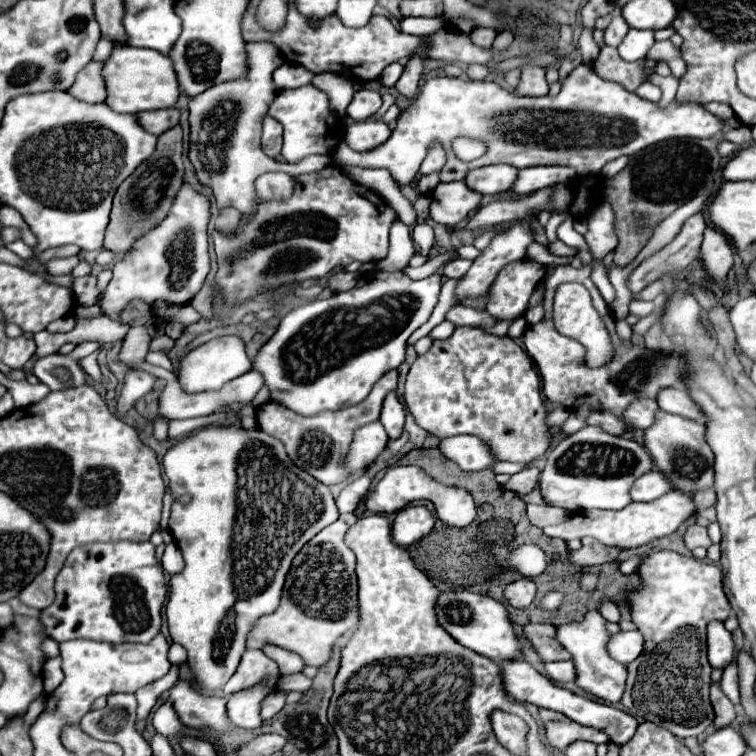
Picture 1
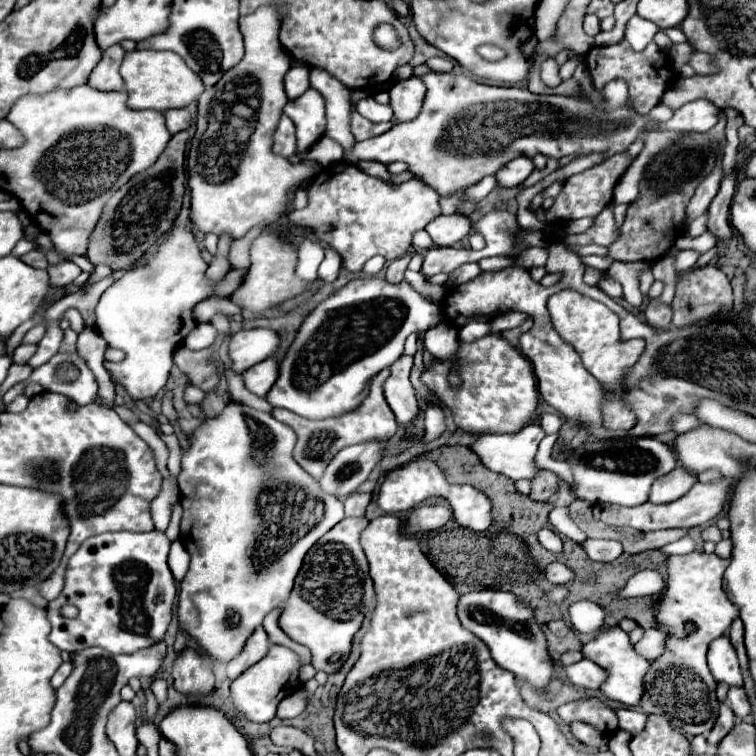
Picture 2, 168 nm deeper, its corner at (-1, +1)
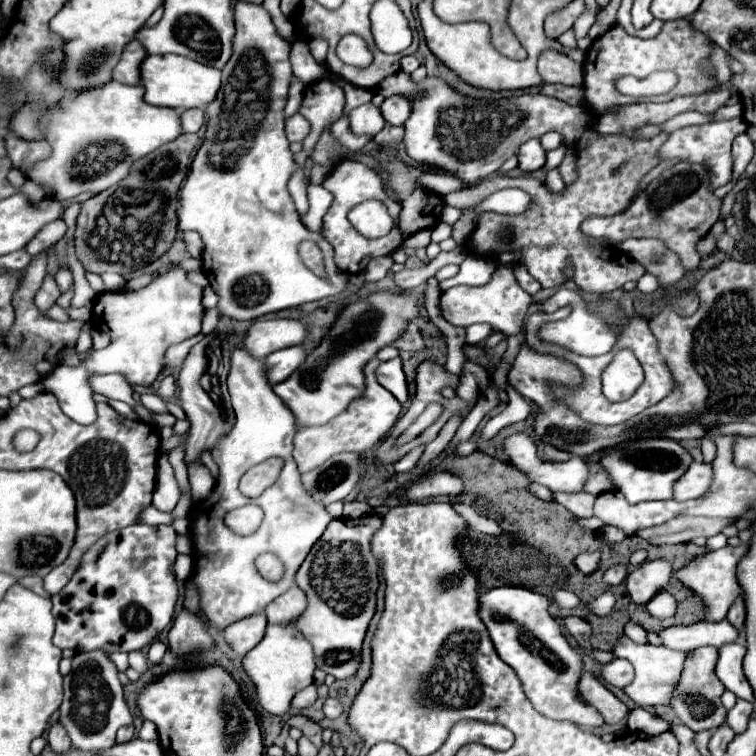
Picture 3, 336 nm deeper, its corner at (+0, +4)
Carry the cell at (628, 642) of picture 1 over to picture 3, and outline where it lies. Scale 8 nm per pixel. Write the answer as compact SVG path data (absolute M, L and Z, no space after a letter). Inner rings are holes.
M723 619L719 623L699 621L691 625L667 627L659 633L659 637L663 641L663 647L675 649L675 651L689 651L703 645L721 647L725 643L733 643L737 641L739 631L727 619Z

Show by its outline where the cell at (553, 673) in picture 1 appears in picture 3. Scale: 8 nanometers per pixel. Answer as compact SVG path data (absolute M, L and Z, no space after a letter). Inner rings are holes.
M613 659L605 665L601 665L601 673L599 673L601 681L605 685L615 685L615 687L625 687L627 683L633 681L633 667L629 661L625 659Z

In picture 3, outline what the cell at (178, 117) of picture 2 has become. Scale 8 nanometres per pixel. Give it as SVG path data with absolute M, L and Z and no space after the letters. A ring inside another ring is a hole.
M189 109L181 113L181 127L185 133L197 133L205 123L205 111L203 109Z

